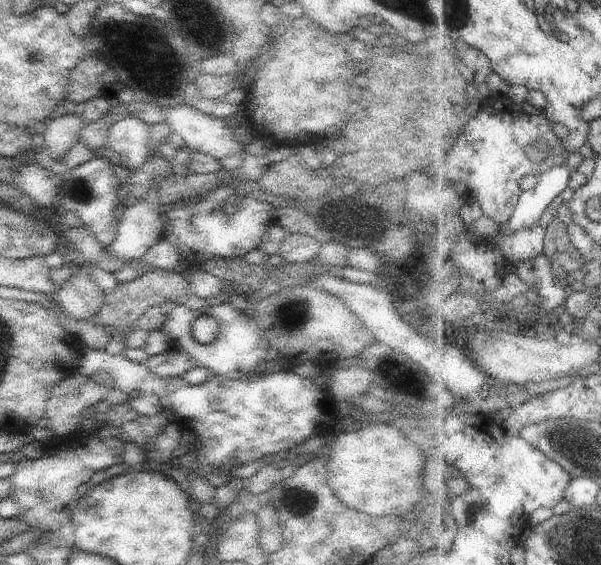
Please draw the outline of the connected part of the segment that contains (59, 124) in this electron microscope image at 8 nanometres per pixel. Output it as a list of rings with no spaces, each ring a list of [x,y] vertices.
[[[82,114],[54,116],[48,121],[48,128],[43,134],[45,144],[53,160],[67,157],[71,148],[80,139],[81,132],[88,126]]]

